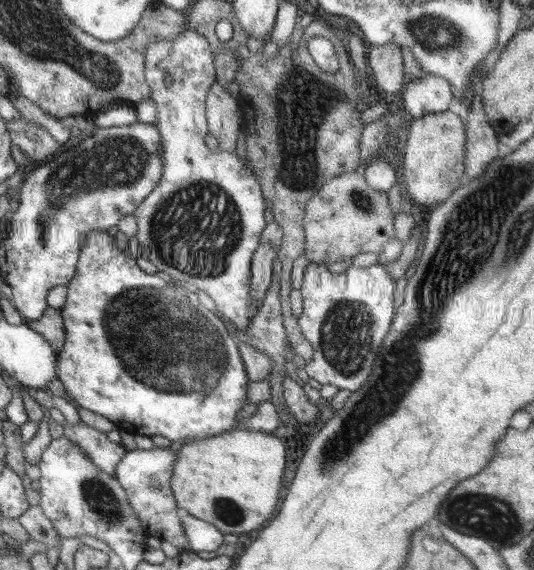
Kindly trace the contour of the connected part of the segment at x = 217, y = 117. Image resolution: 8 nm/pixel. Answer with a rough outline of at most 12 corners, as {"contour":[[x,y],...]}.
{"contour":[[215,82],[205,98],[217,148],[235,152],[243,122],[239,100]]}

